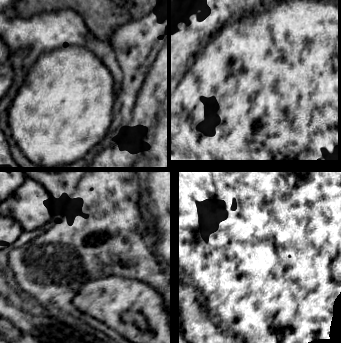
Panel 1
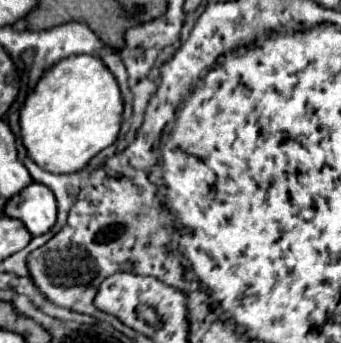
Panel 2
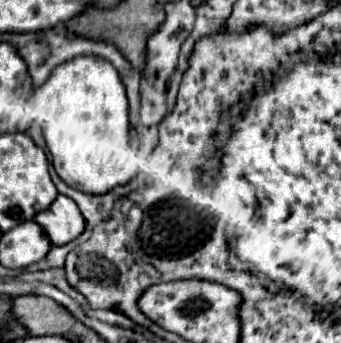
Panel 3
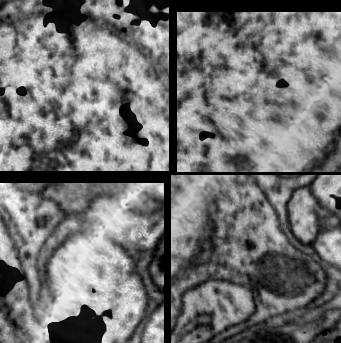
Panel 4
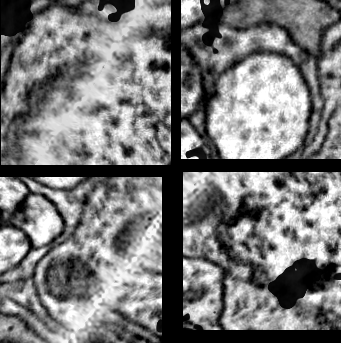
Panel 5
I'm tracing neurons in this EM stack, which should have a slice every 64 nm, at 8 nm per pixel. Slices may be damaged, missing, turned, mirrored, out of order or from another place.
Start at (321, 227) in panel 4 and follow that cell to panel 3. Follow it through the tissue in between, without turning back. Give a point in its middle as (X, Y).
(63, 221)

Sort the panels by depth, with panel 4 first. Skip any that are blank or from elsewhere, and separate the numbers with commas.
4, 1, 2, 5, 3

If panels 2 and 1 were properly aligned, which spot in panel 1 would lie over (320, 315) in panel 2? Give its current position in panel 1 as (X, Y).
(318, 320)

